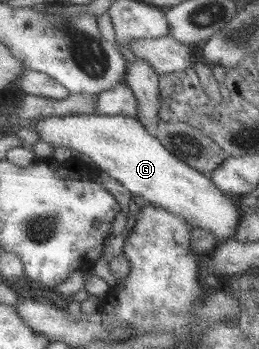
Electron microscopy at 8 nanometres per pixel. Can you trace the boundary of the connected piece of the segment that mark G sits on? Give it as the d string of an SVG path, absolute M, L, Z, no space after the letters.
M124 114L51 115L38 118L25 127L33 129L38 134L38 138L51 145L53 149L65 147L86 155L100 171L113 177L128 189L132 197L140 196L150 204L187 219L192 228L205 229L218 242L233 238L241 219L236 199L224 197L210 181L208 174L200 173L180 161L152 135L146 133L136 118Z

